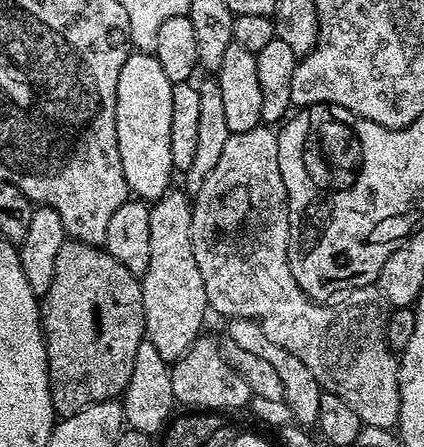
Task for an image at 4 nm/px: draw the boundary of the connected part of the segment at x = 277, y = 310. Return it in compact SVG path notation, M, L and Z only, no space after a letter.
M268 125L255 127L246 133L229 134L226 149L222 149L222 157L218 157L218 165L214 165L214 173L210 173L210 177L206 177L202 189L194 197L192 203L194 261L198 261L198 273L202 273L202 285L206 285L208 306L213 312L216 310L220 315L228 315L229 320L253 319L255 323L262 325L262 333L266 333L266 337L270 337L270 341L274 341L274 345L282 345L282 349L286 349L286 353L294 353L294 357L298 357L298 361L302 361L302 365L306 365L310 369L310 373L314 373L321 389L330 394L336 394L353 404L363 426L395 428L400 421L400 364L397 352L388 346L389 312L384 311L385 304L382 302L381 296L376 293L373 295L368 295L372 293L356 293L353 294L356 296L349 303L333 302L329 305L327 302L311 299L300 288L298 281L294 281L294 273L288 264L288 194L286 185L282 181L282 169L278 169L276 137L277 132Z

